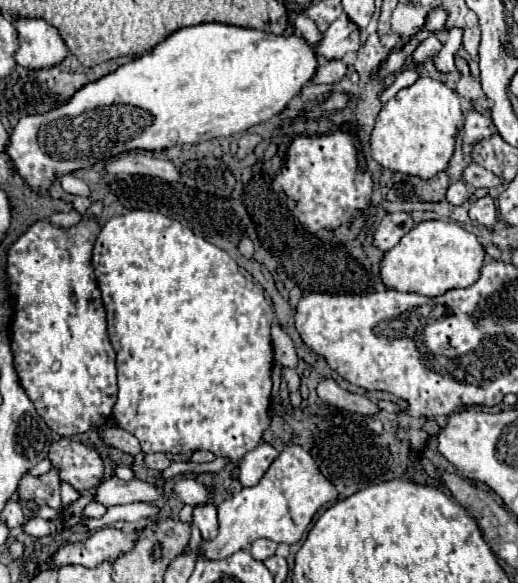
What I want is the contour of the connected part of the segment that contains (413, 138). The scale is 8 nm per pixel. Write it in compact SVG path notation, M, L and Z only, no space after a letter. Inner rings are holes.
M419 77L411 87L401 89L389 99L379 111L371 131L371 155L383 169L431 179L447 169L461 119L459 95L441 81Z

